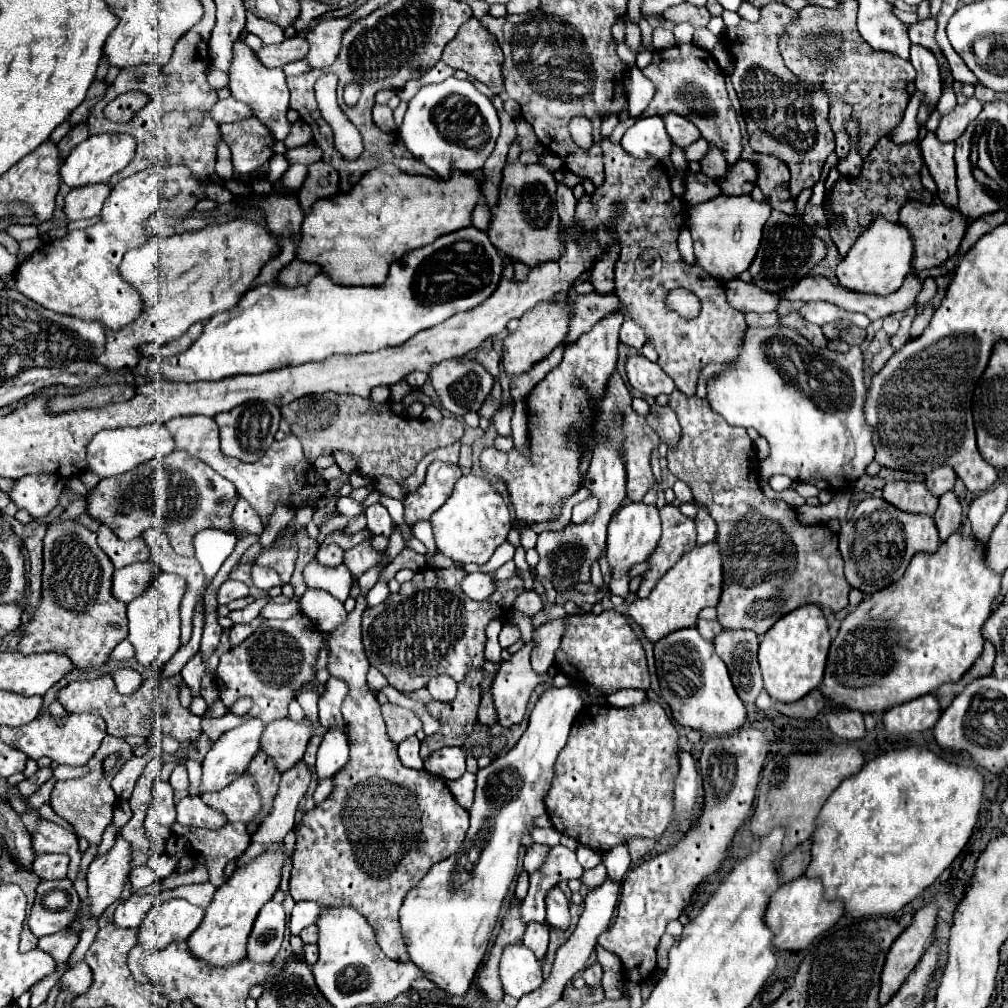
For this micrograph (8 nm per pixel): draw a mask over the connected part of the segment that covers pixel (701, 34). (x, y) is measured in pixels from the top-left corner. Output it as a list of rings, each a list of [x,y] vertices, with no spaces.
[[[708,28],[696,29],[693,35],[693,43],[709,52],[714,49],[718,40]]]

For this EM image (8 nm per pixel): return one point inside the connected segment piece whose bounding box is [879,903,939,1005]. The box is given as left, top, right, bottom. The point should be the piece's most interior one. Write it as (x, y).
(909, 948)

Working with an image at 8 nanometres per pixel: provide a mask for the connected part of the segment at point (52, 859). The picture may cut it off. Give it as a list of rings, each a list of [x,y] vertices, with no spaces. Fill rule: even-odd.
[[[37,855],[33,861],[33,871],[39,879],[65,879],[69,869],[67,855]]]

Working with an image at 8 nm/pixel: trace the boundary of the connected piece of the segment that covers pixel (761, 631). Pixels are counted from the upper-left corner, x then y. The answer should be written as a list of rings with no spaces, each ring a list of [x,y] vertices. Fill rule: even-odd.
[[[677,389],[669,395],[667,403],[681,425],[681,439],[675,447],[669,449],[667,461],[669,471],[685,481],[693,489],[695,503],[701,503],[709,509],[709,515],[717,523],[717,541],[723,547],[723,567],[725,581],[721,601],[717,605],[717,619],[723,629],[751,629],[759,637],[765,635],[783,615],[791,613],[803,605],[817,605],[833,613],[847,607],[847,595],[851,585],[843,575],[843,557],[837,549],[837,535],[829,531],[827,525],[811,525],[809,535],[803,535],[803,527],[797,519],[797,513],[779,499],[769,499],[759,489],[759,457],[745,429],[731,427],[723,417],[719,417],[707,405],[707,399],[687,397]],[[781,553],[793,553],[793,569],[781,569]]]

